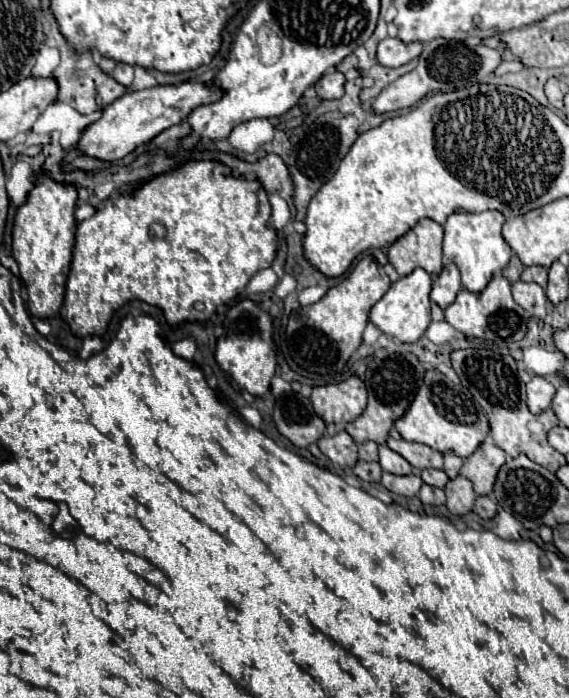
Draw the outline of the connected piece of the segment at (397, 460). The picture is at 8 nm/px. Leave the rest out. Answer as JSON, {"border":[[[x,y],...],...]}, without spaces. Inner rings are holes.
{"border":[[[386,444],[378,446],[378,454],[380,454],[378,462],[380,462],[382,470],[392,472],[392,474],[410,474],[412,472],[412,466],[408,464],[408,460],[404,460],[398,452],[392,452]]]}

